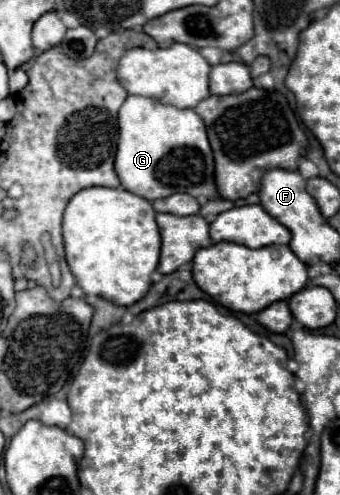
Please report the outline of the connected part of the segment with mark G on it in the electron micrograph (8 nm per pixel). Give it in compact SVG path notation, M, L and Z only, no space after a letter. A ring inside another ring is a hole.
M130 95L118 113L118 133L120 135L118 135L114 165L116 165L116 175L120 177L120 183L126 191L138 197L144 197L148 201L170 197L174 193L220 199L216 189L216 179L214 179L214 157L208 143L206 127L194 109L178 109L168 103L160 103L160 99Z

